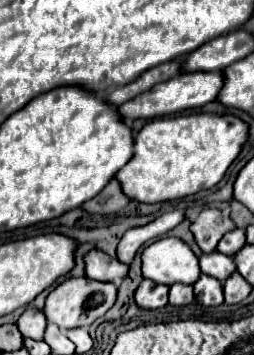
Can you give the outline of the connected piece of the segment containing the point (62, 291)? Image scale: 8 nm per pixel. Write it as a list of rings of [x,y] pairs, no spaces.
[[[68,278],[58,284],[46,298],[44,314],[48,322],[60,328],[90,328],[100,316],[104,316],[116,302],[118,288],[112,282],[98,282],[90,278]]]

